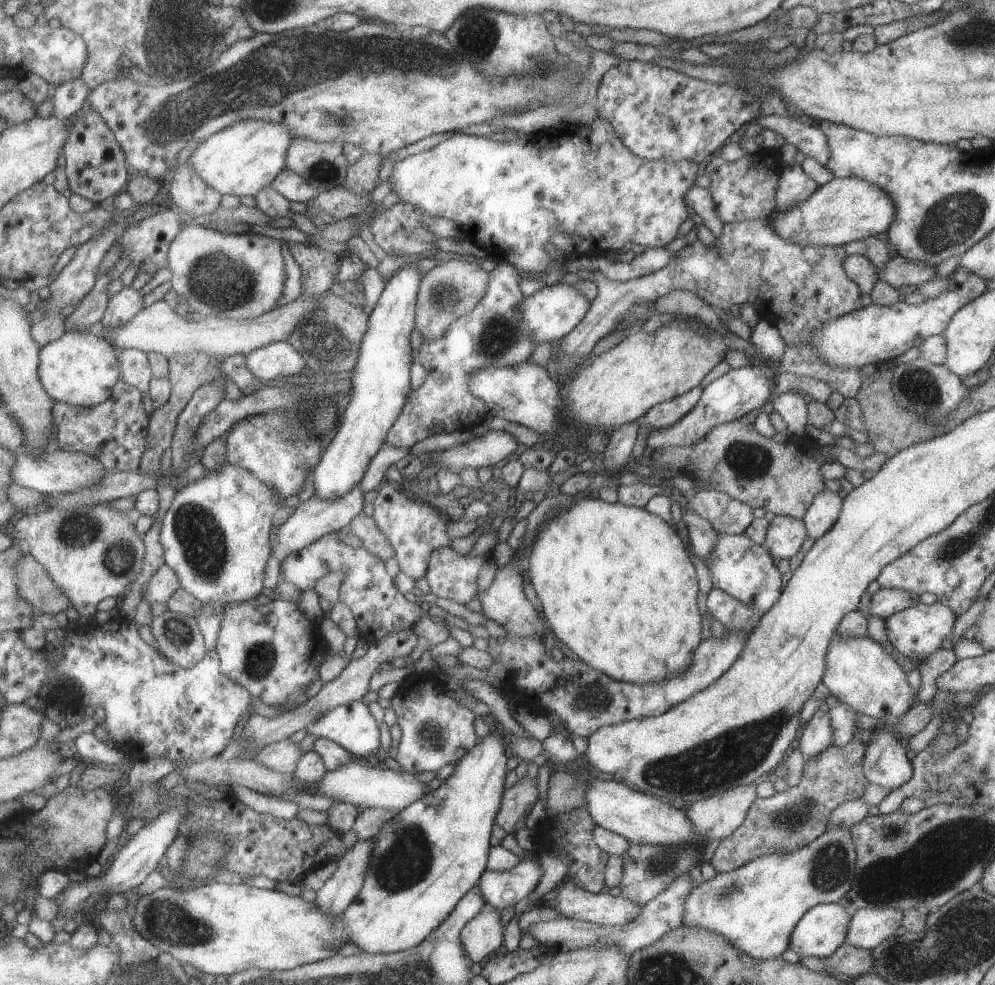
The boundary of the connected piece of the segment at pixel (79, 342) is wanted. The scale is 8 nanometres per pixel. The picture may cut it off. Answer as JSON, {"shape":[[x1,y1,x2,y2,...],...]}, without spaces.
{"shape":[[69,330,60,340,52,342,42,350,40,372,43,383,57,402,69,402,74,406,80,405,81,407,104,404,113,397,117,385,123,379,122,363,117,352,118,348,106,338,87,331]]}

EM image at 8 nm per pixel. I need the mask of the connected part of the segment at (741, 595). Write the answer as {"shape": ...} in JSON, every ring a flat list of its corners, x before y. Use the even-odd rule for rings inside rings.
{"shape":[[745,533,718,534,716,546,712,546,710,558,703,561,710,572,713,588,718,588,734,598,754,606,760,613,765,613,782,594,782,582,787,579,778,570,774,557,763,545,752,542]]}

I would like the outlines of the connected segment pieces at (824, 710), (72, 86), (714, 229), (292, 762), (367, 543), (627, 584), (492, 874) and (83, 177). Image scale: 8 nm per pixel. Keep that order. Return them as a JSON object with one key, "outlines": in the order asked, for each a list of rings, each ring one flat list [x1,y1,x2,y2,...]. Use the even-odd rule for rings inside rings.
{"outlines":[[[822,700,806,728,800,731,799,748,806,759,818,756,834,743,830,703,830,700]],[[82,77,63,83,56,93,55,114,58,118,73,120,77,112,82,112,90,98,90,89]],[[694,185,684,194,684,200,686,200,688,208,693,208,702,218,705,226,718,238,722,234,724,222,722,222,722,218,718,217,716,204,714,204,710,190]],[[286,738,282,742,268,745,255,757,264,762,264,766,276,770,276,772,296,774,302,758,306,753,300,748,300,742,293,742,292,738]],[[362,512,360,516,354,518,348,529,363,541,364,547,368,548,372,554,380,556,384,562,391,558,397,558,394,544,382,532,382,528,378,526,375,516,368,516,365,512]],[[584,495,579,502,562,510,559,508,548,514,545,523,540,527,534,543,533,554,530,558,529,575,539,598,543,604,543,612,546,614,549,624,562,643,566,644,575,652,588,666,599,670,603,674,622,680,634,682,634,684,645,684,650,681,660,681,664,678,672,678,680,672,686,672,692,664,692,654,702,642,702,614,698,610,698,574,694,564,684,548,682,538,678,536,677,527,669,525,660,516,648,512,646,508,636,506,624,506,619,500,615,503,602,501,598,496]],[[524,860,508,872,486,870,480,880,480,888,486,902,503,911,526,900,538,888,544,876,546,870,542,864,538,866,536,860]],[[98,110,80,116,74,122,72,138,64,146,66,153,65,174,72,193,92,200,98,204,110,196,116,197,128,188,133,169,129,164,127,152,118,140,114,129]]]}

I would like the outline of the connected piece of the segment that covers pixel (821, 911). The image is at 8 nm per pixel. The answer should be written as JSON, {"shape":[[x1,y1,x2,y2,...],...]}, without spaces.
{"shape":[[840,901,814,906,796,924,790,950,800,957,828,958,846,943,852,917]]}

